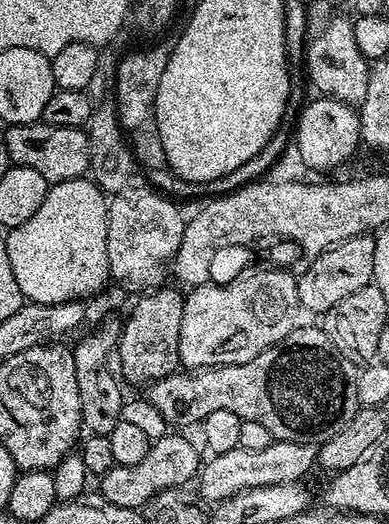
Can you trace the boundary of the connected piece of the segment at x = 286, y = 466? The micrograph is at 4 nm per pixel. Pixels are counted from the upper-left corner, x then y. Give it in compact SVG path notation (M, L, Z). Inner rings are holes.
M275 440L265 450L245 450L237 447L225 450L220 456L212 455L211 461L204 463L198 477L197 492L204 501L222 502L233 498L250 488L272 488L278 484L298 484L317 464L317 452L314 447L288 440Z

